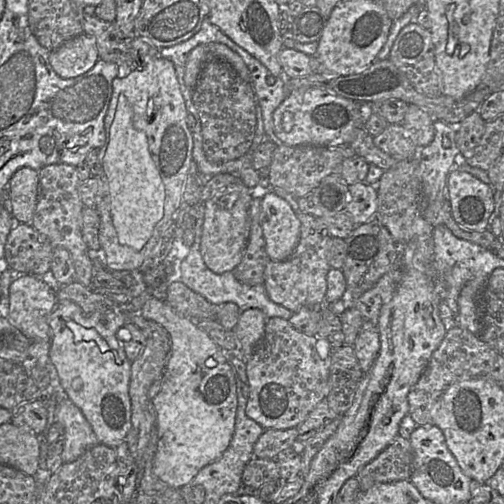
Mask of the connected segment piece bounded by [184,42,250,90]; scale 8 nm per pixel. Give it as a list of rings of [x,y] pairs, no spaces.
[[[211,42],[197,45],[188,55],[184,80],[191,90],[195,87],[203,66],[210,59],[227,62],[242,79],[250,83],[249,70],[241,56],[225,44]]]

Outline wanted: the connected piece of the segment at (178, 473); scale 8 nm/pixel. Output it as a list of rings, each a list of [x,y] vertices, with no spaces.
[[[151,297],[140,315],[162,325],[171,339],[161,389],[152,399],[157,417],[153,473],[168,486],[180,489],[203,467],[218,460],[230,444],[237,411],[234,369],[209,335],[179,315],[165,300]]]

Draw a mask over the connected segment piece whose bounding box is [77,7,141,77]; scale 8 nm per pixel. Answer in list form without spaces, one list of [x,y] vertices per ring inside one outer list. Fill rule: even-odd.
[[[77,7],[77,12],[83,33],[95,39],[101,59],[120,67],[119,77],[127,75],[140,65],[141,60],[131,45],[131,38],[123,36],[114,21],[104,21],[93,14],[85,13],[83,7]]]

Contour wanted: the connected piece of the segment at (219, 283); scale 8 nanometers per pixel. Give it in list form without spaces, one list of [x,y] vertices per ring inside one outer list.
[[[200,204],[197,207],[197,218],[194,227],[194,242],[190,247],[190,251],[186,258],[181,262],[181,279],[180,282],[189,287],[192,291],[203,296],[208,302],[213,305],[222,305],[227,302],[235,303],[240,311],[245,311],[249,308],[260,309],[267,319],[269,318],[282,318],[288,320],[292,316],[292,312],[285,307],[274,303],[270,300],[264,284],[247,285],[238,281],[233,272],[225,272],[223,274],[213,273],[205,264],[201,252],[200,252],[200,241],[201,241],[201,229],[204,220],[204,204]]]

